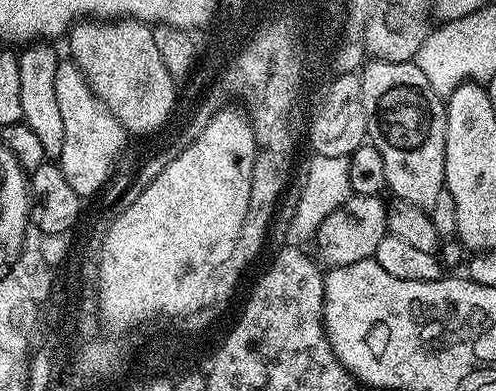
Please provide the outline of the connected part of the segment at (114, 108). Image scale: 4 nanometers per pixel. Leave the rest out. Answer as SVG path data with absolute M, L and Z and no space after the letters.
M134 18L81 20L68 31L71 61L80 67L90 88L129 135L152 134L172 114L177 83L166 72L154 44L153 27Z

